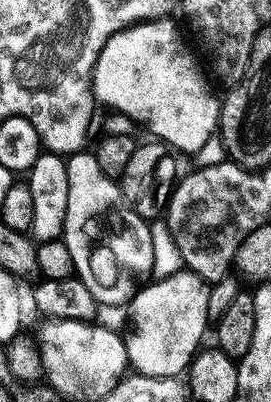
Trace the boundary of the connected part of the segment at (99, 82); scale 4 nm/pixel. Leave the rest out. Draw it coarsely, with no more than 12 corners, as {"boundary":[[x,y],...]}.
{"boundary":[[171,18],[115,31],[90,72],[112,111],[200,151],[221,100]]}

